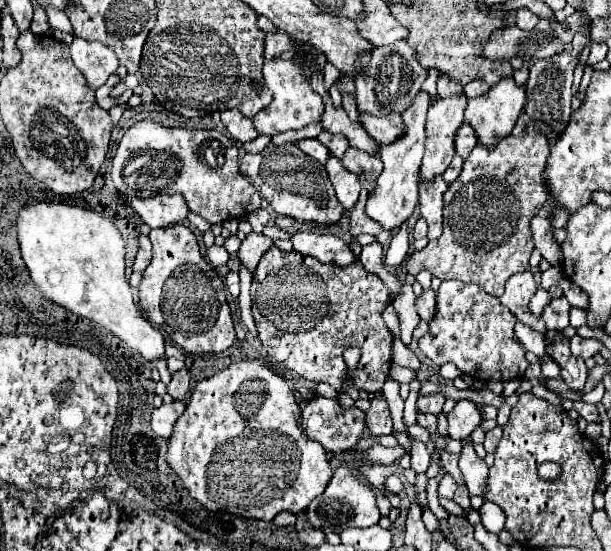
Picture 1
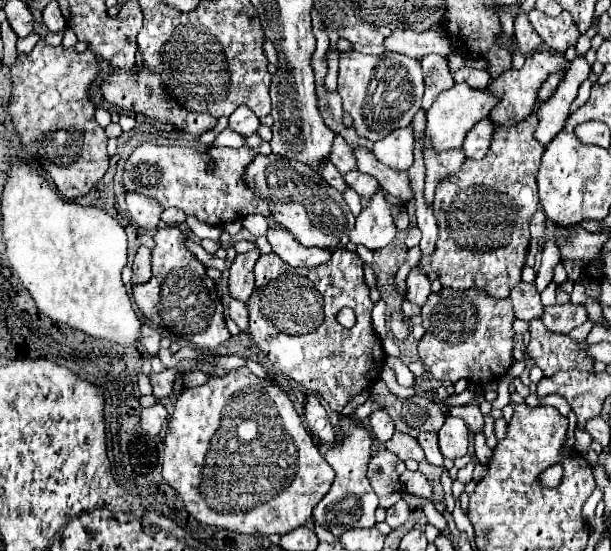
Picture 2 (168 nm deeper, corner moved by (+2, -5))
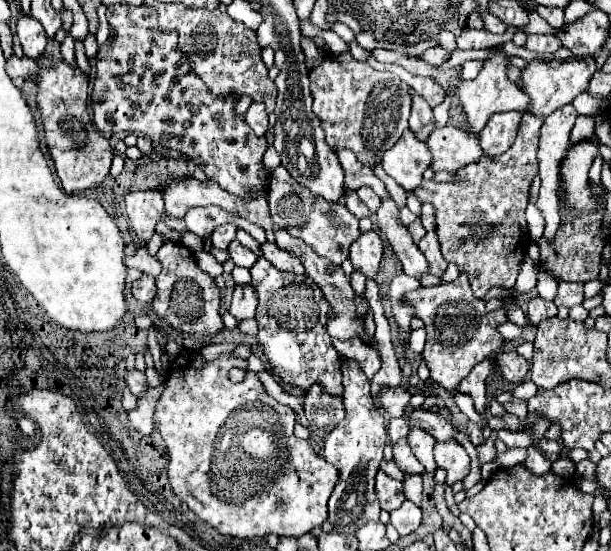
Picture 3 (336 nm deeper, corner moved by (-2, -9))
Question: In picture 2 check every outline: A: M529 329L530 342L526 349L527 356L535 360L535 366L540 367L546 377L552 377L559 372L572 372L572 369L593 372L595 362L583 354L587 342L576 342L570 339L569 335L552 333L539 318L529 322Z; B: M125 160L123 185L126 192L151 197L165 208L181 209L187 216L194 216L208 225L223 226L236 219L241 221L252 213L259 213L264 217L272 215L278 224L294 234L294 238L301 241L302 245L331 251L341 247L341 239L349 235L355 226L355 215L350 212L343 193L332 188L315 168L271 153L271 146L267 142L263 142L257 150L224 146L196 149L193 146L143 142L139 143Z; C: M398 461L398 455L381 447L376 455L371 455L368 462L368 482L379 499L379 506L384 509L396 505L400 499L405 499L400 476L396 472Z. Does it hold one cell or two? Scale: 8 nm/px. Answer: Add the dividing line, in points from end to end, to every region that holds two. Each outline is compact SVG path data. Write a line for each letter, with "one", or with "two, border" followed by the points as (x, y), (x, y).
A: one
B: two, border (270, 153), (258, 153), (242, 170), (241, 180), (266, 201), (271, 214)
C: one

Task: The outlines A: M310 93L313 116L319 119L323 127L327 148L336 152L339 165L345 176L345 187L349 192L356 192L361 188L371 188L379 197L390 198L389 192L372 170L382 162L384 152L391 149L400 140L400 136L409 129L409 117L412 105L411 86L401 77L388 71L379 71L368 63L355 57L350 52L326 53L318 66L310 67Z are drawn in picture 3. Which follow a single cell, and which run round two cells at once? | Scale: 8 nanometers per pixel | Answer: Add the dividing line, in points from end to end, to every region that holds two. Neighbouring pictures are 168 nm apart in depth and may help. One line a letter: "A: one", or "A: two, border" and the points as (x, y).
A: two, border (336, 152), (340, 148), (348, 148), (361, 162), (371, 168)

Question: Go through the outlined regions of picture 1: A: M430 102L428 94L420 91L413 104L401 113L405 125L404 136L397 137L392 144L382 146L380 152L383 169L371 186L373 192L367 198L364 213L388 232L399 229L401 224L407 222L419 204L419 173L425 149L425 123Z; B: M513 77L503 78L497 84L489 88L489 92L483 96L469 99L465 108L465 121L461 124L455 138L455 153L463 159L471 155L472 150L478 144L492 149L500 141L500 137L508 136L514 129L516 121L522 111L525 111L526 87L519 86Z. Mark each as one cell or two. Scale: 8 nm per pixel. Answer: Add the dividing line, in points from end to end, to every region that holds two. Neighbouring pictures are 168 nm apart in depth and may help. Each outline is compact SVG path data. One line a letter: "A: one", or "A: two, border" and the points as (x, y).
A: one
B: two, border (464, 121), (471, 126), (477, 135), (479, 143)

